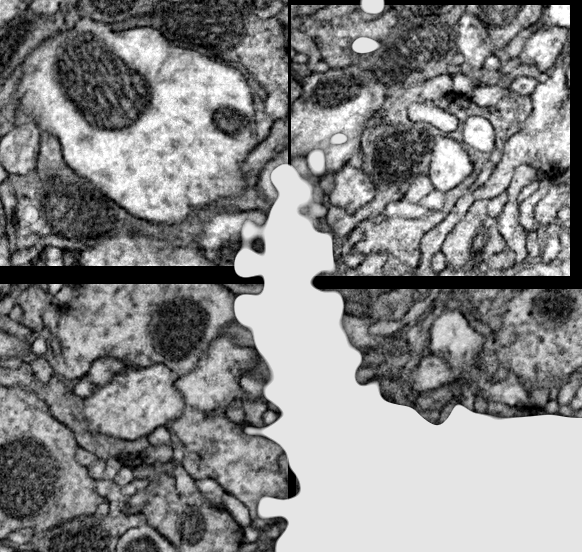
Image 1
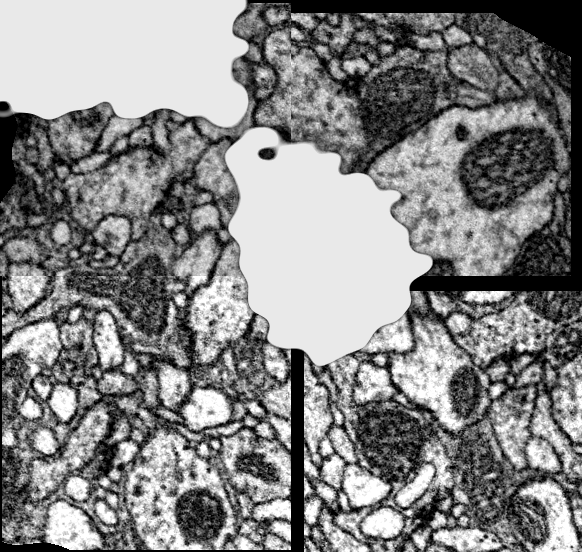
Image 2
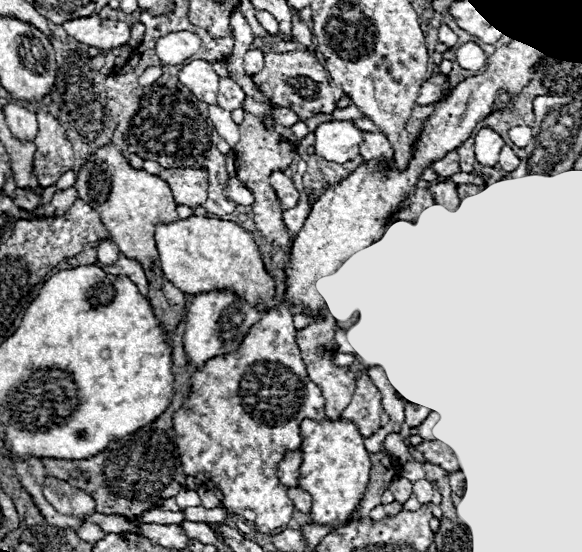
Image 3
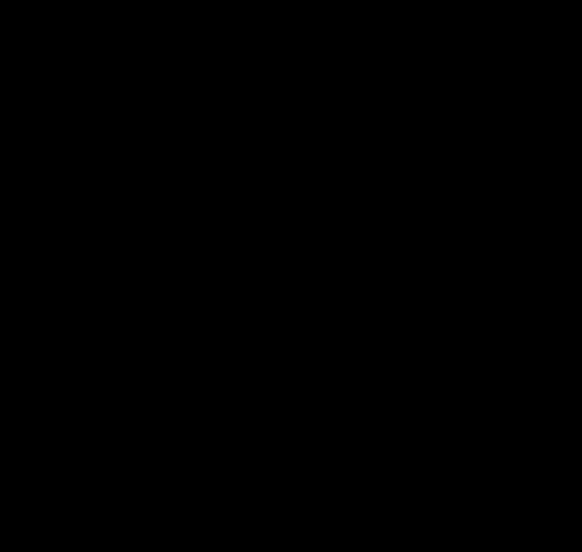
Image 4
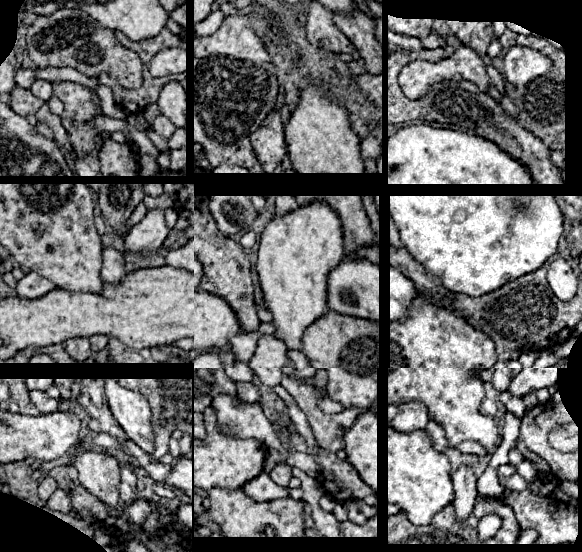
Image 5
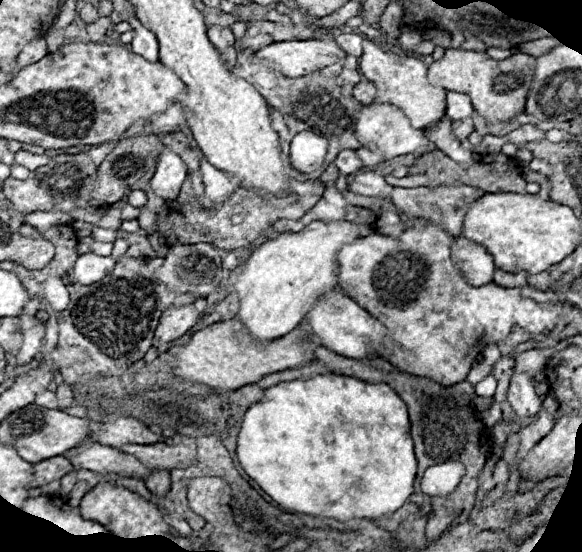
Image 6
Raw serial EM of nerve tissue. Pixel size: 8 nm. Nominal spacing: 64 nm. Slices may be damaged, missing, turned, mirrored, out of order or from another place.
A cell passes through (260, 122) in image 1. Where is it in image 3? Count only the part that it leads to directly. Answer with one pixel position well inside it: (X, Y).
(125, 266)

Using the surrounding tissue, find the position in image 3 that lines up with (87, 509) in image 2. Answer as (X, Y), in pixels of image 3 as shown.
(463, 37)

